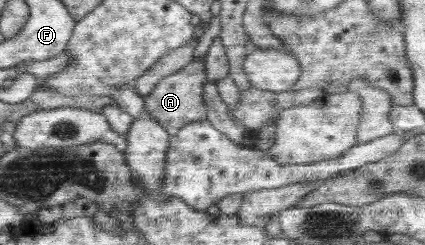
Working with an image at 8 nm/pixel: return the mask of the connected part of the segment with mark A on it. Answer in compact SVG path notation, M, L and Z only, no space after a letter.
M192 61L182 67L174 75L160 80L155 88L144 97L144 111L154 116L170 136L175 136L179 129L189 122L201 121L206 118L207 106L204 103L204 82L207 80L205 61Z

